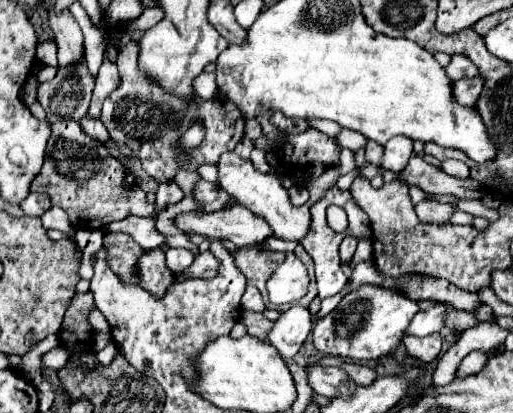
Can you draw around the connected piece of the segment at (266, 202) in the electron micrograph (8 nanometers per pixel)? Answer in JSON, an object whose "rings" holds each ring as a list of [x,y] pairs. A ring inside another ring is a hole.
{"rings":[[[225,152],[219,158],[219,186],[229,194],[235,196],[235,200],[239,204],[243,204],[245,208],[249,208],[253,214],[263,216],[263,220],[267,220],[267,224],[271,226],[273,234],[281,240],[293,240],[293,242],[301,242],[311,226],[311,214],[309,214],[309,206],[295,206],[291,204],[287,190],[281,186],[281,182],[277,180],[275,174],[261,174],[253,168],[251,160],[243,160],[239,158],[235,152]]]}

